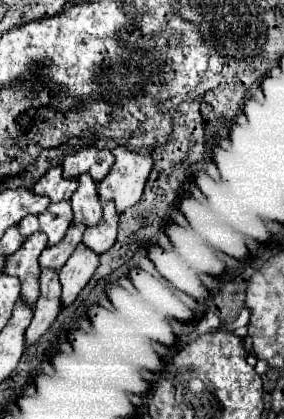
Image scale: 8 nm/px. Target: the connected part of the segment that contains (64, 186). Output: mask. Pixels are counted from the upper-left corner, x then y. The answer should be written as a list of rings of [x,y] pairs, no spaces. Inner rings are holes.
[[[50,168],[34,186],[34,194],[36,196],[48,196],[52,204],[62,202],[62,200],[70,200],[70,196],[76,192],[78,188],[78,180],[66,180],[62,176],[62,168]]]

